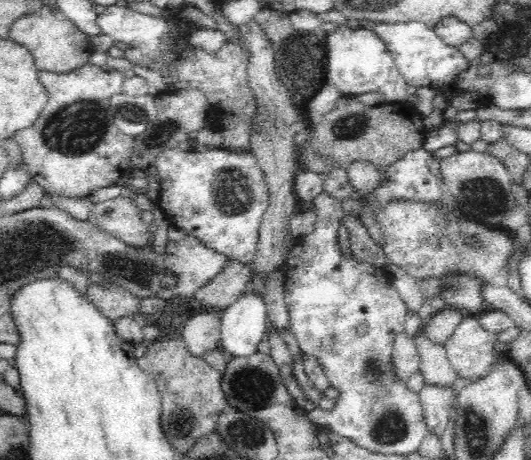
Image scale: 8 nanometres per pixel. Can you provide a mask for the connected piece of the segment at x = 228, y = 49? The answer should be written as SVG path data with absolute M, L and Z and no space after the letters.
M227 42L217 56L209 56L197 50L195 62L181 62L181 80L187 80L191 88L203 90L211 110L211 118L205 124L209 130L217 130L221 146L231 152L251 152L251 124L257 112L257 98L249 86L249 58L237 44Z

